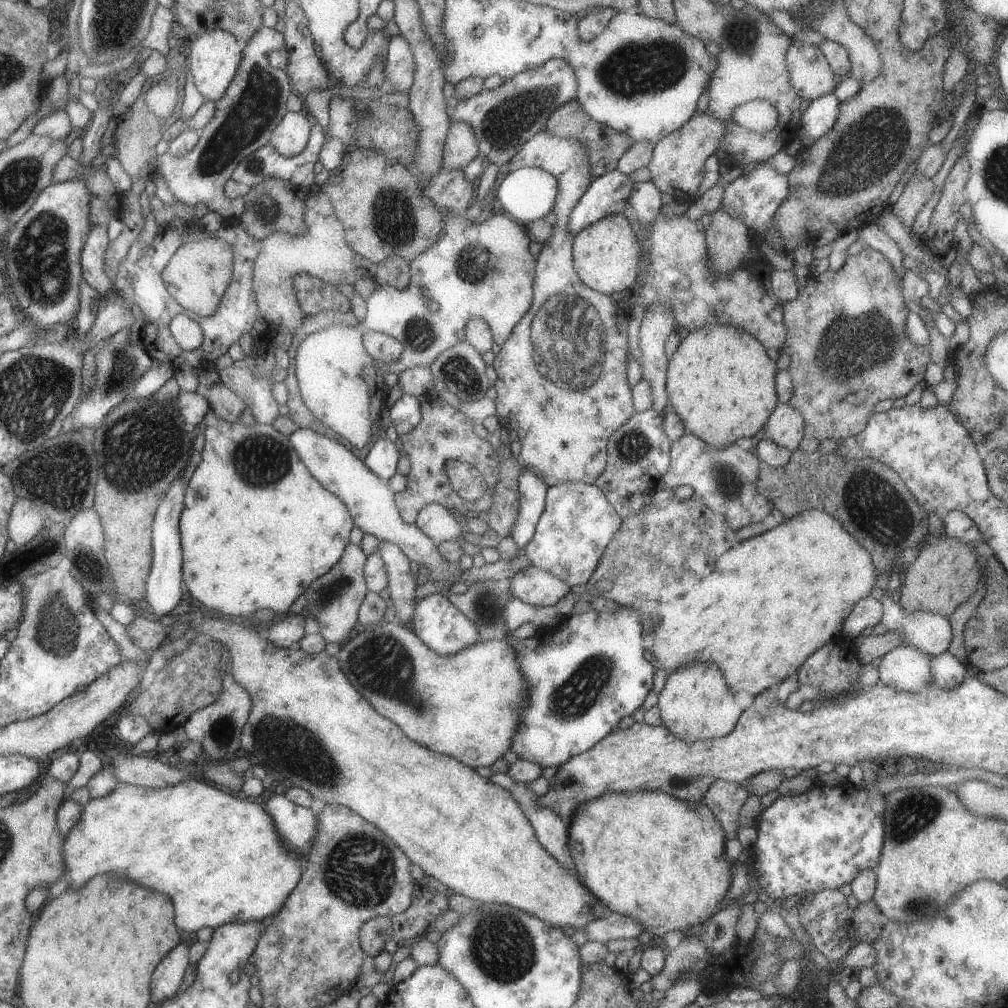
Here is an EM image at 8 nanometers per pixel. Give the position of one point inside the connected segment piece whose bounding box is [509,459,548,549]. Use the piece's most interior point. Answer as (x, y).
(532, 490)

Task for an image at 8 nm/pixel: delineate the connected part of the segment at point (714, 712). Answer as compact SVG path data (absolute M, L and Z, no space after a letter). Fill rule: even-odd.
M693 662L679 666L666 674L665 684L658 694L657 706L662 725L685 742L727 736L735 728L742 711L733 696L715 664Z

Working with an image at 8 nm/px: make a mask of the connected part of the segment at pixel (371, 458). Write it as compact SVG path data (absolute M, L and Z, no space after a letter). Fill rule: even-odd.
M379 438L362 461L375 476L387 481L396 473L399 453L393 442L387 438Z

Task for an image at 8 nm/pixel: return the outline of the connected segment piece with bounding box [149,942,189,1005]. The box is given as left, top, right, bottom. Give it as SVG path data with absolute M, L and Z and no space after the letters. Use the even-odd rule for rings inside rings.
M182 943L177 946L157 964L151 974L149 992L151 992L151 1005L171 998L182 982L183 972L189 962L189 948Z

